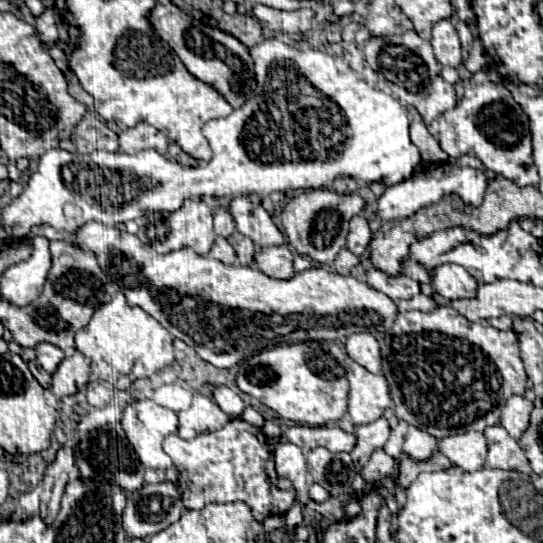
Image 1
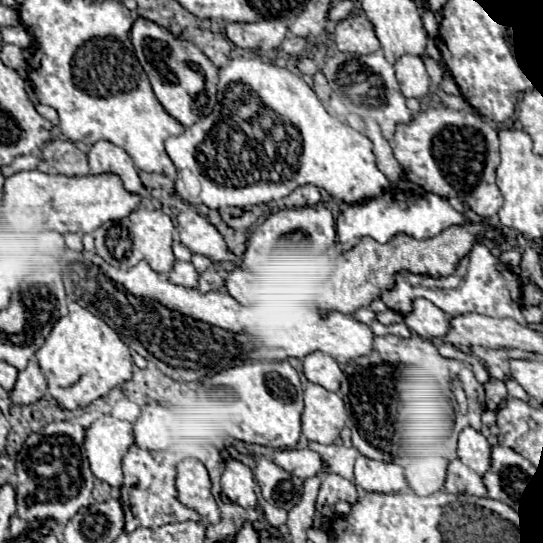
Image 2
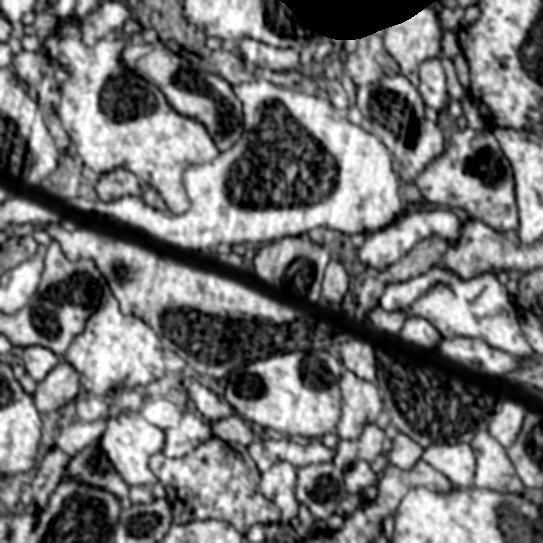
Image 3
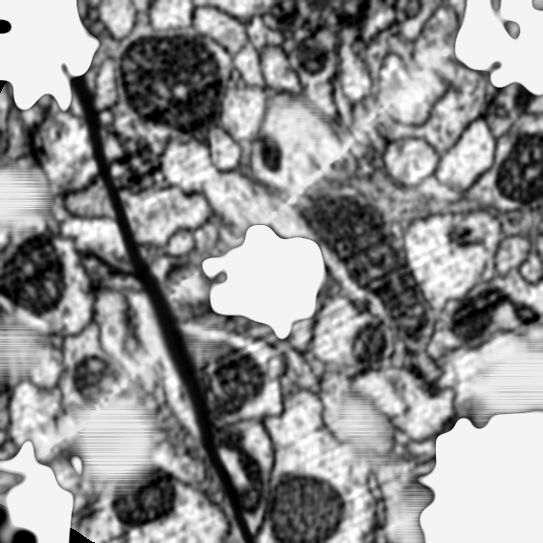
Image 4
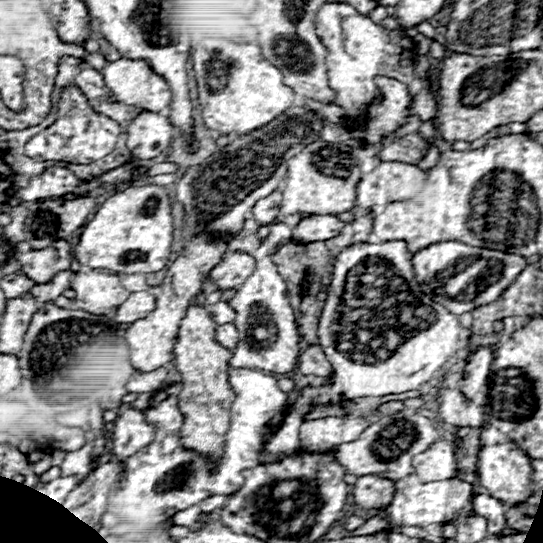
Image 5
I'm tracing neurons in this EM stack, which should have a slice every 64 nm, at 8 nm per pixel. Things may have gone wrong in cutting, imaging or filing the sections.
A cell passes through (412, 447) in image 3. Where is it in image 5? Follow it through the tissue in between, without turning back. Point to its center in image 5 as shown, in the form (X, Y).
(18, 312)

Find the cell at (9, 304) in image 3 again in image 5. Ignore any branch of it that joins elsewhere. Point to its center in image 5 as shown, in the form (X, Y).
(358, 49)

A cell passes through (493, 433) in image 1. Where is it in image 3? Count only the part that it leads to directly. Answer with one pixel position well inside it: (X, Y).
(494, 471)

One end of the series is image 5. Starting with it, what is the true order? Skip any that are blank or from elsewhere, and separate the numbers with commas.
5, 4, 2, 1, 3

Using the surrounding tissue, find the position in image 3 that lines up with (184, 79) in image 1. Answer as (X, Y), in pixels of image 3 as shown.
(168, 121)

